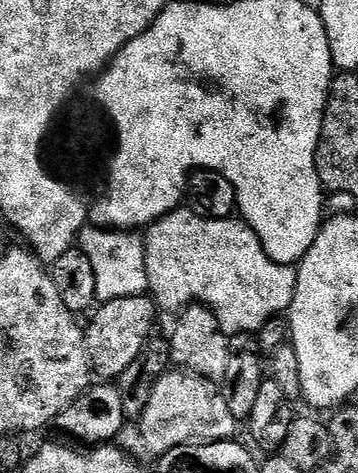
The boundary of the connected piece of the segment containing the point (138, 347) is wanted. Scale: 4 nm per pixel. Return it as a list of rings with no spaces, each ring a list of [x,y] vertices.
[[[142,296],[140,298],[115,298],[104,303],[105,307],[101,311],[98,309],[92,315],[93,323],[87,326],[87,345],[89,347],[89,356],[92,369],[96,377],[101,380],[121,380],[125,373],[138,365],[139,359],[146,353],[151,339],[154,337],[153,325],[157,322],[157,313],[159,307],[152,297]]]

